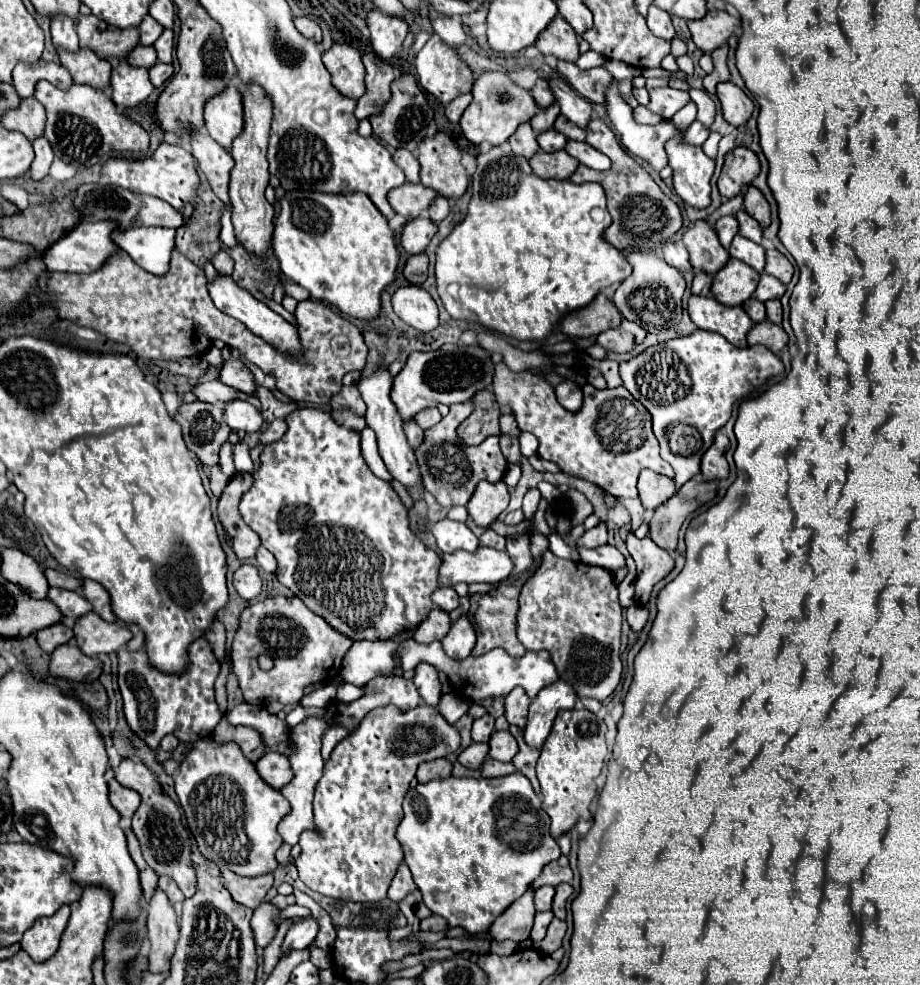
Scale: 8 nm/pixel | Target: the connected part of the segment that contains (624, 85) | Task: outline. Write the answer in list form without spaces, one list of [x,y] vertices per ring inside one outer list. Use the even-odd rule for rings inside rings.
[[[626,79],[623,81],[619,81],[619,92],[621,93],[621,96],[627,103],[629,103],[629,106],[634,109],[636,108],[639,104],[637,100],[633,97],[632,94],[632,79]]]

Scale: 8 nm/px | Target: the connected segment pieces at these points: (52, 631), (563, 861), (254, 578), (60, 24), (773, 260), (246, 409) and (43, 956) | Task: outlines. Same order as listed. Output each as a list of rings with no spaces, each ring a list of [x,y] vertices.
[[[55,623],[51,627],[45,627],[41,631],[37,631],[37,641],[39,647],[47,653],[53,653],[59,645],[69,643],[73,639],[73,631],[71,627],[67,627],[65,623]]]
[[[561,855],[557,861],[551,861],[543,867],[541,875],[531,883],[531,887],[541,887],[541,885],[559,885],[559,883],[569,883],[573,879],[571,867],[569,867],[569,859],[565,855]]]
[[[243,563],[233,575],[233,585],[243,599],[255,599],[261,593],[261,577],[257,573],[257,567]]]
[[[57,17],[51,21],[51,37],[53,37],[53,45],[55,49],[65,49],[69,53],[79,51],[79,39],[77,39],[77,31],[71,19],[65,17]]]
[[[769,249],[767,251],[765,273],[777,277],[781,283],[789,283],[791,277],[793,277],[793,265],[789,263],[789,259],[783,253],[779,253],[777,249]]]
[[[243,399],[225,405],[225,421],[229,423],[231,429],[245,433],[259,433],[265,423],[261,411]]]
[[[63,905],[59,911],[51,917],[41,917],[33,923],[31,929],[25,931],[21,939],[21,949],[29,953],[35,961],[47,961],[59,947],[59,939],[63,929],[67,927],[67,921],[71,917],[71,907]]]

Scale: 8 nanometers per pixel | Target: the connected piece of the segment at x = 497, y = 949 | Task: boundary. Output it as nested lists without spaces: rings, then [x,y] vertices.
[[[501,941],[501,943],[493,943],[491,951],[493,951],[493,953],[497,953],[497,955],[513,955],[513,951],[517,951],[517,943],[515,943],[515,941]]]

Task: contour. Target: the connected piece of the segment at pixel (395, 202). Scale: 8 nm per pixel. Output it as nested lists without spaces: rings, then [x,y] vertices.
[[[405,183],[397,189],[391,189],[389,195],[387,195],[389,205],[393,207],[393,211],[403,215],[407,221],[417,219],[419,213],[423,209],[427,209],[435,197],[437,197],[437,193],[433,189],[423,187],[421,183],[419,185]]]

